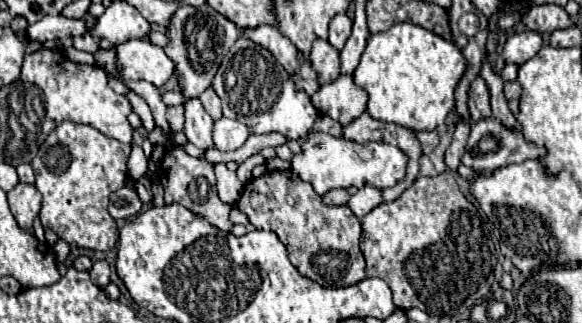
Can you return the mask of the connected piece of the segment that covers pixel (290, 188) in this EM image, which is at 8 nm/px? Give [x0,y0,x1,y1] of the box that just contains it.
[236,170,366,288]

